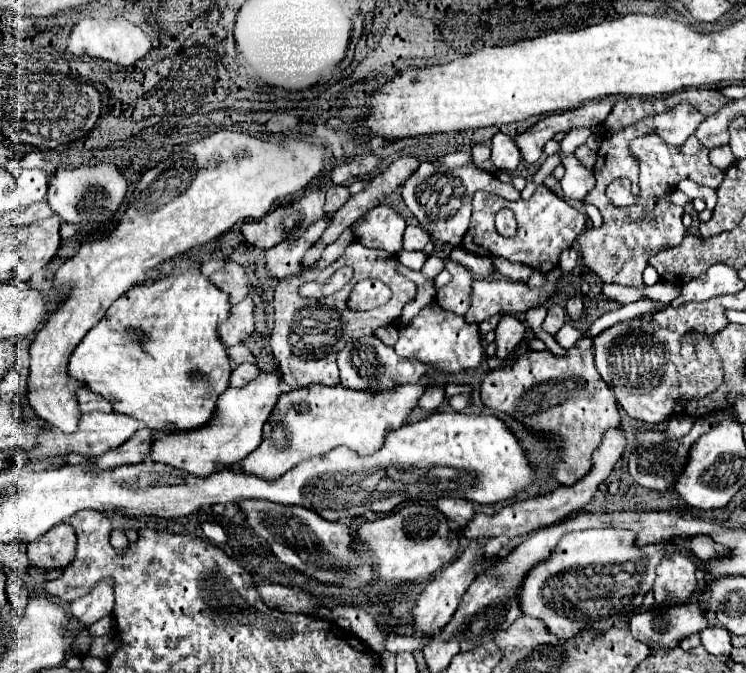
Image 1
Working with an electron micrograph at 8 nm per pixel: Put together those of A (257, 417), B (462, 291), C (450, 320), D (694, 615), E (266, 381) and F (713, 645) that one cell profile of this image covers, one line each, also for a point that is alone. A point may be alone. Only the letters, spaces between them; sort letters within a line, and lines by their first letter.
A E
B
C
D
F

